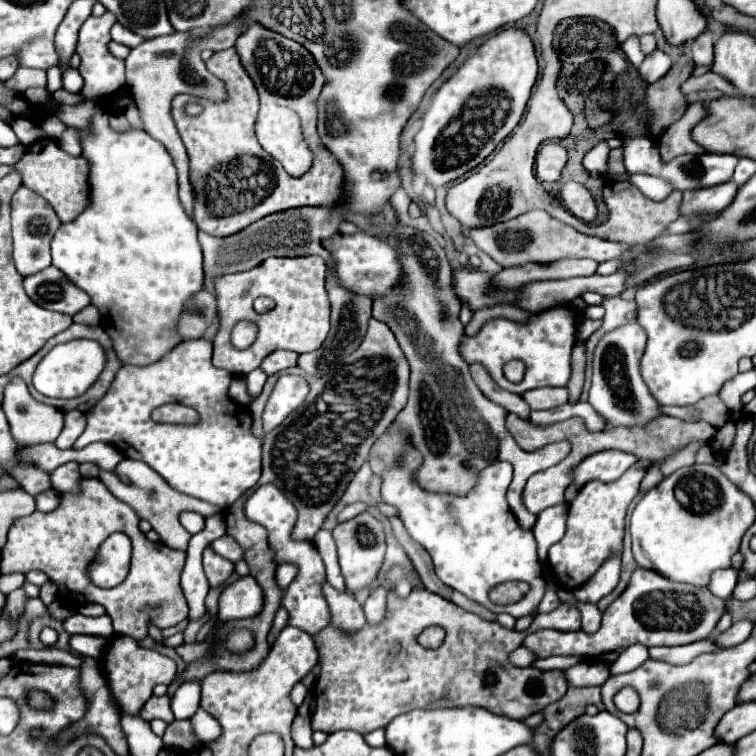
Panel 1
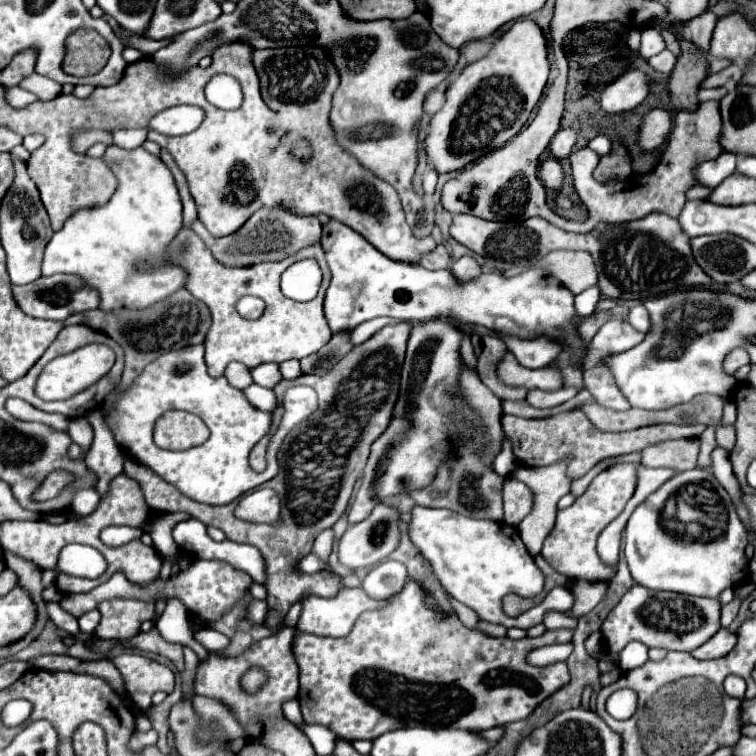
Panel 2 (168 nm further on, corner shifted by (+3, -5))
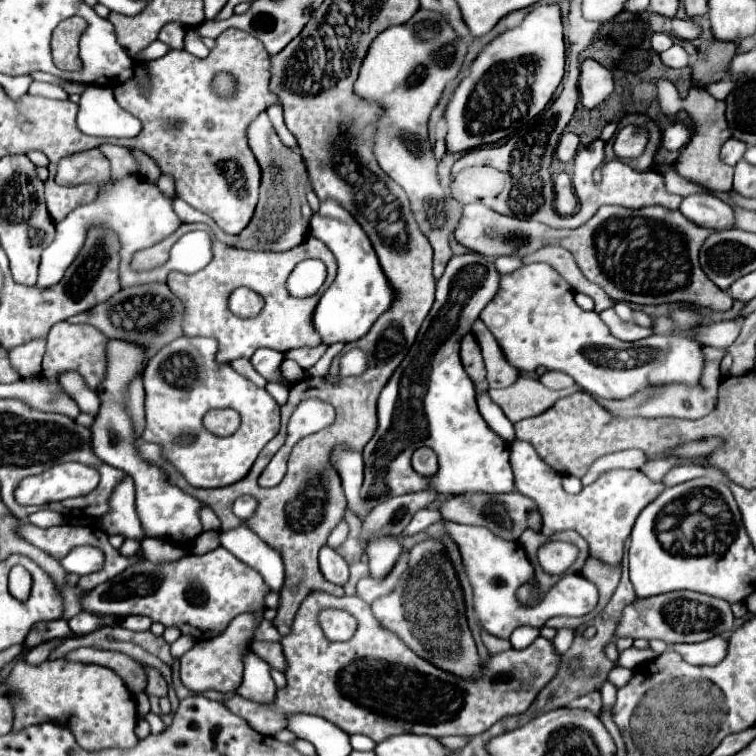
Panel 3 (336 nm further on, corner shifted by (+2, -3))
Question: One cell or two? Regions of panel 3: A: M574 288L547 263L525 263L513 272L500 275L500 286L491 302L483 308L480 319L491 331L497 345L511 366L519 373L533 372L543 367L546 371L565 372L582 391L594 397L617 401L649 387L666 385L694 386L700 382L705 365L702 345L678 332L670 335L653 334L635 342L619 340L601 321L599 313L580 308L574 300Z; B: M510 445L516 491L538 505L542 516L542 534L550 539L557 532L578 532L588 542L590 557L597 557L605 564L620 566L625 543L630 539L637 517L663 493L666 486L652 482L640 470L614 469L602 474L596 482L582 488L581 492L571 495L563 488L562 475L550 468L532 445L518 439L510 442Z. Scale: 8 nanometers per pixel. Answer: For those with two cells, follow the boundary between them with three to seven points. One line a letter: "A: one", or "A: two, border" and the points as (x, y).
A: one
B: one

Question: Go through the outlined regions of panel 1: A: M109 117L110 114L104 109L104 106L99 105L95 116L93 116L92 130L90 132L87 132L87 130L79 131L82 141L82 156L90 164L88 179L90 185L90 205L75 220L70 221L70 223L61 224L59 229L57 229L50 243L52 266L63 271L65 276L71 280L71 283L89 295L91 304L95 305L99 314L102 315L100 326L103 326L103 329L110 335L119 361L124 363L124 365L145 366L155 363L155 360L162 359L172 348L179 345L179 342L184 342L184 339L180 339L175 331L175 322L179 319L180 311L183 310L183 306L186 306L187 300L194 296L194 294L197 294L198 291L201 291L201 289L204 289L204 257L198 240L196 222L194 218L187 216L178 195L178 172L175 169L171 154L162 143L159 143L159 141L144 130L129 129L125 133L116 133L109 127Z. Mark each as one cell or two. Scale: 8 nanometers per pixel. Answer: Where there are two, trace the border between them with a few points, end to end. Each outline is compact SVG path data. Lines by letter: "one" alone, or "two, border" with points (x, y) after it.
A: one

